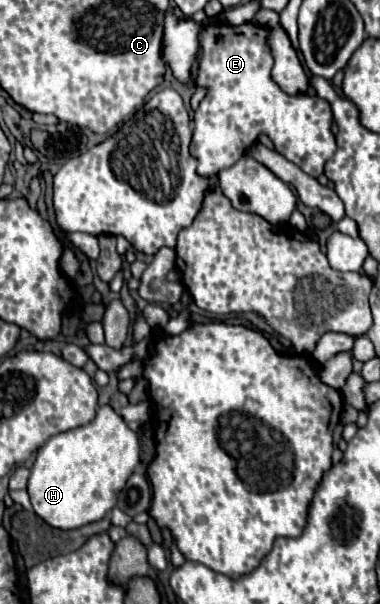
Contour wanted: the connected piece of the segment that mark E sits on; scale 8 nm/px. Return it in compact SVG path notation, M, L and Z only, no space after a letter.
M246 22L244 26L204 26L200 32L200 64L196 72L194 84L198 88L206 88L206 98L200 102L194 114L194 136L190 144L192 156L198 158L198 174L216 176L220 170L234 166L252 146L258 142L260 134L266 134L276 150L298 168L302 168L308 176L318 178L324 172L326 160L336 152L336 138L332 134L332 108L324 98L318 96L288 96L282 92L272 80L272 52L268 50L268 34L270 28Z

